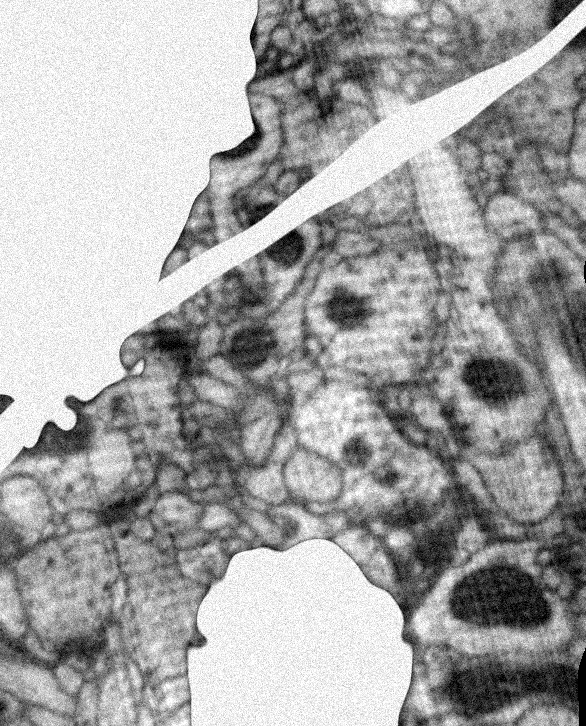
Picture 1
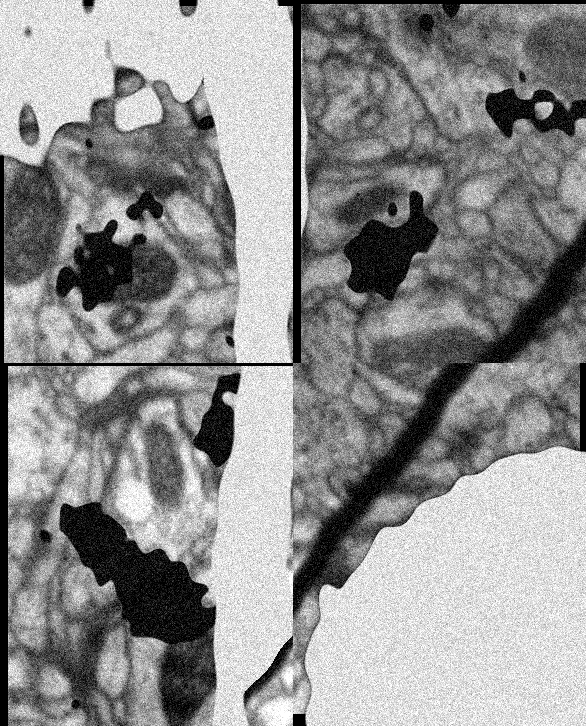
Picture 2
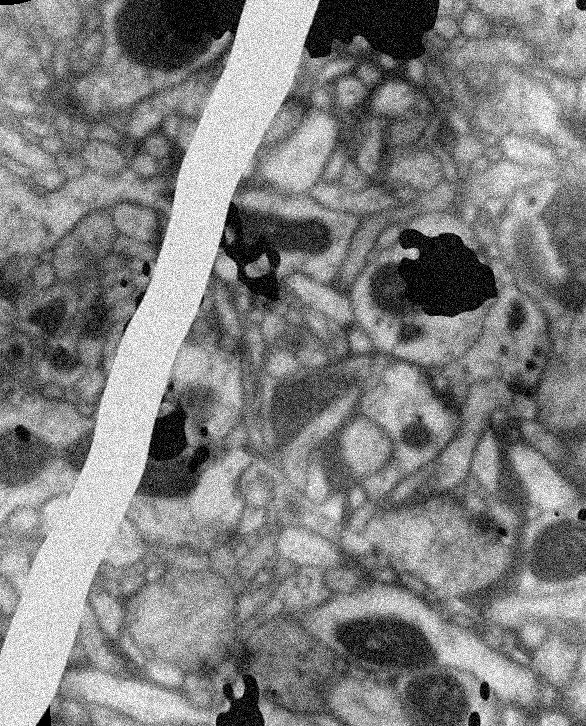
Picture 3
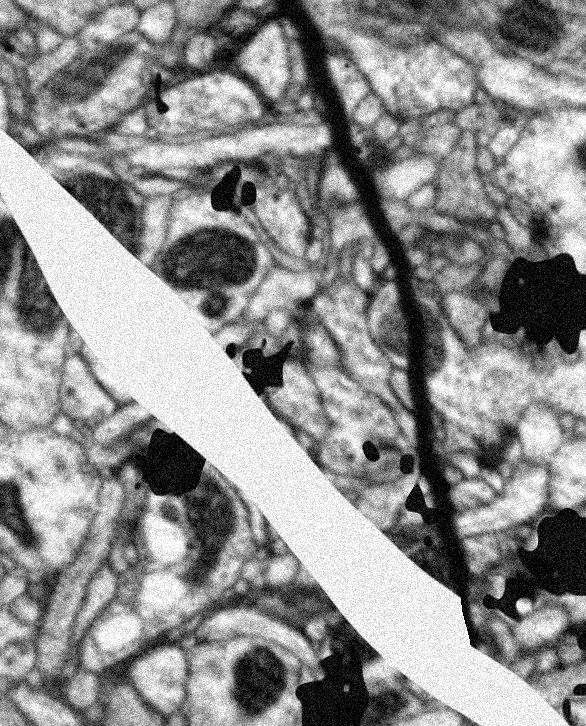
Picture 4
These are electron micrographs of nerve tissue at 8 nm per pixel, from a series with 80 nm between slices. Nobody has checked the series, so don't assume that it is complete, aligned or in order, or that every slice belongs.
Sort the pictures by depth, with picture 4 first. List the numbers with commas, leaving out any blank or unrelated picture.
4, 2, 3, 1

